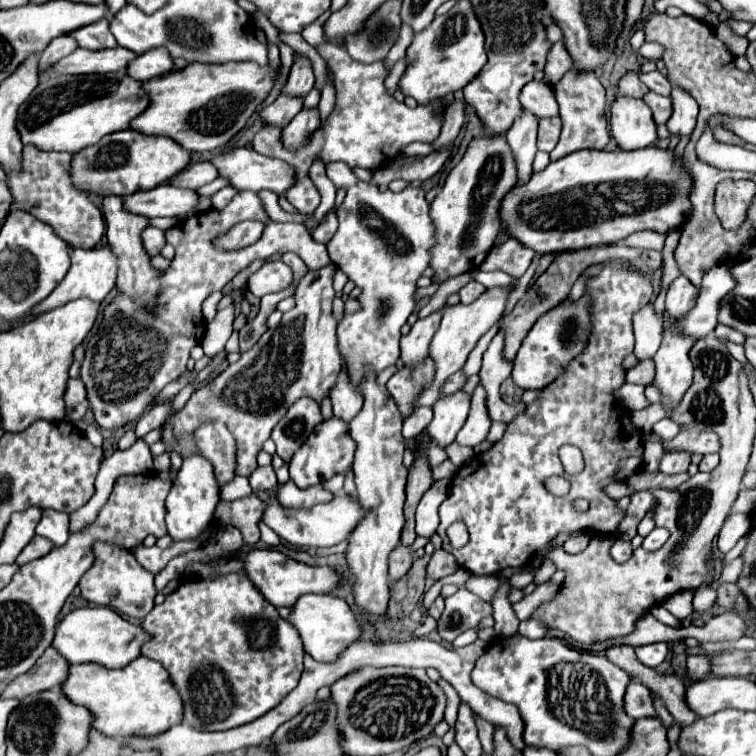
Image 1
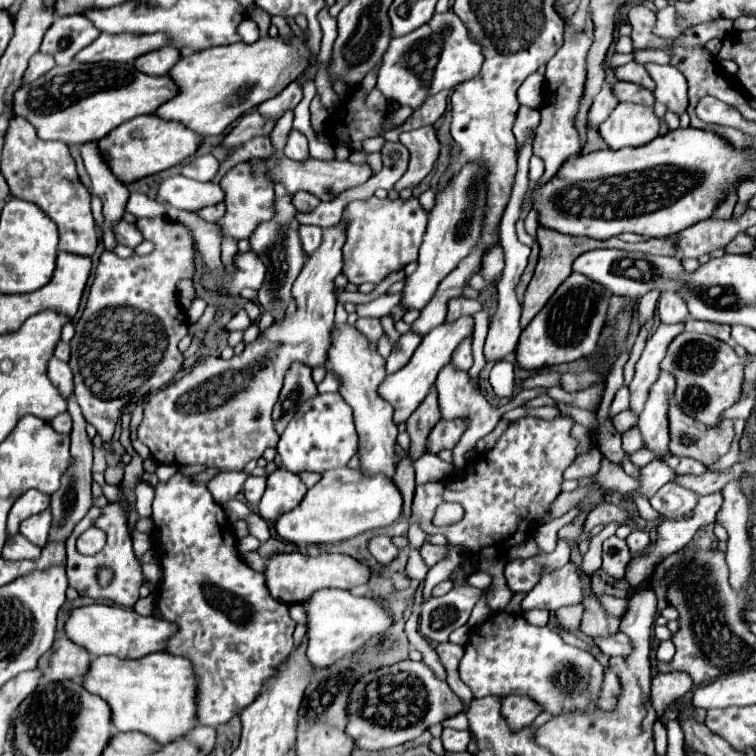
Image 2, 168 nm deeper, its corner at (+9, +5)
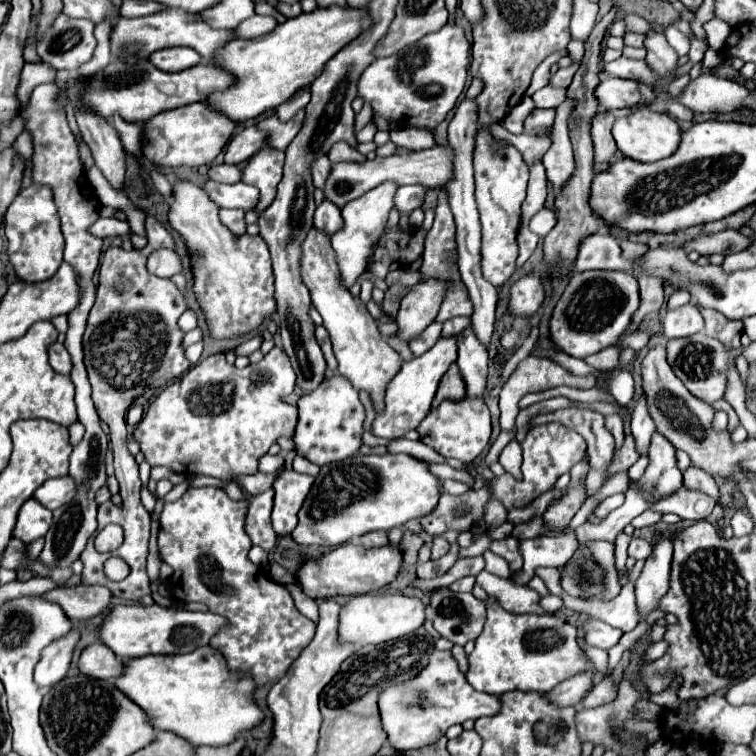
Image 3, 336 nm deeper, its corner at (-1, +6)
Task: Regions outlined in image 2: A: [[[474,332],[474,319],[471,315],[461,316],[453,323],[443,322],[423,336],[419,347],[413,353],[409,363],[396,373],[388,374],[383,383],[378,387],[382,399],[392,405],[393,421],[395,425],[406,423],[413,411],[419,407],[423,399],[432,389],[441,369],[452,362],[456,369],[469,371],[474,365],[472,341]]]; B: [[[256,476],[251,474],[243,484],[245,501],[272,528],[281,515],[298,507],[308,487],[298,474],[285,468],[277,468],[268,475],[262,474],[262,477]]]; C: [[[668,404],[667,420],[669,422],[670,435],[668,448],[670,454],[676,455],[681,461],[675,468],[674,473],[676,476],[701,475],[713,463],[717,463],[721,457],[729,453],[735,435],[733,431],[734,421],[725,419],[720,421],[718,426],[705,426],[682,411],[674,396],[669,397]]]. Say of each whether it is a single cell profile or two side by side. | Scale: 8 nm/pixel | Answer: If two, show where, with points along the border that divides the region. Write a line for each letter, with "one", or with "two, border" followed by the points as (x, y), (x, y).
A: two, border (472, 333), (454, 349), (451, 361)
B: two, border (266, 475), (265, 487), (258, 500), (257, 510)
C: two, border (680, 458), (683, 456), (695, 458), (707, 468)

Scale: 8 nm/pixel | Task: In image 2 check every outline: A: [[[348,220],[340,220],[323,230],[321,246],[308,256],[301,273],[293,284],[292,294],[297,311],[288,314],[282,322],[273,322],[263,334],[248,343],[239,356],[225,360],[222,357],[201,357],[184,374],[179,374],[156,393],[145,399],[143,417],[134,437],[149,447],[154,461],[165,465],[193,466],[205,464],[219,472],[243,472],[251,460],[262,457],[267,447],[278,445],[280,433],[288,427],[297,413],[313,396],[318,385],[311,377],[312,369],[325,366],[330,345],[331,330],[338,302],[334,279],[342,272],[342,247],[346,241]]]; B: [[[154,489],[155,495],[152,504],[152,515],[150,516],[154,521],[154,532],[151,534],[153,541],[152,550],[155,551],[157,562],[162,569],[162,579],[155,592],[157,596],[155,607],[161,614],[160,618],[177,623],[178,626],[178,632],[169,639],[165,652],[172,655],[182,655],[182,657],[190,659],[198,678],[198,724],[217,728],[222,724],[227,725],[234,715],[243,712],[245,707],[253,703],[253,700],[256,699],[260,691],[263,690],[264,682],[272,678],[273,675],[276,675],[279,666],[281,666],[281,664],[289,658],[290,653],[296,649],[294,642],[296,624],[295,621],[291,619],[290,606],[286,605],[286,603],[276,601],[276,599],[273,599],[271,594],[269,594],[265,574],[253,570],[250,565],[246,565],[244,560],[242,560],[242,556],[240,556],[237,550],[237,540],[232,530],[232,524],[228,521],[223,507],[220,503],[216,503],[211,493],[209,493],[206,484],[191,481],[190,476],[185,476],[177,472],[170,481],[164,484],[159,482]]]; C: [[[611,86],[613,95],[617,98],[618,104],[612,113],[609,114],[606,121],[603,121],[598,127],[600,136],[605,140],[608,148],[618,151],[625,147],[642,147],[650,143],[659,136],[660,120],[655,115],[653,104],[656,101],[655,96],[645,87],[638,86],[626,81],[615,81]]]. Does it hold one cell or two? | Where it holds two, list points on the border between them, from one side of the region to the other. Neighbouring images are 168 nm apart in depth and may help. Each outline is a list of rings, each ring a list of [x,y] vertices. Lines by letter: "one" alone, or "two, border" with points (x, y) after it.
A: two, border (312, 368), (303, 362), (294, 361), (286, 370), (271, 411), (273, 429), (279, 434)
B: one
C: two, border (618, 102), (630, 101), (651, 106)

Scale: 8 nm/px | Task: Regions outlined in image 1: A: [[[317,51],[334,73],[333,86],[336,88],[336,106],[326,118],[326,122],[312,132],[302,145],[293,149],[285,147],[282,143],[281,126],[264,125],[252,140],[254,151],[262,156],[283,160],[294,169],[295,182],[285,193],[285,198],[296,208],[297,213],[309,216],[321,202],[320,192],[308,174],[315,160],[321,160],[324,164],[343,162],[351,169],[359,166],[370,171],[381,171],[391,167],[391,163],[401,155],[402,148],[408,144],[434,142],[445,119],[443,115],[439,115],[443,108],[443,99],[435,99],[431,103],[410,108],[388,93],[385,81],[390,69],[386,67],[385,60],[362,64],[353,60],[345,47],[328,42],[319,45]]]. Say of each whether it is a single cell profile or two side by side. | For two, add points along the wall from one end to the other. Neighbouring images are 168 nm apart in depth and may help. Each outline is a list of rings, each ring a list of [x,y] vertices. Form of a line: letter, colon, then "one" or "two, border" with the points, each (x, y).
A: one

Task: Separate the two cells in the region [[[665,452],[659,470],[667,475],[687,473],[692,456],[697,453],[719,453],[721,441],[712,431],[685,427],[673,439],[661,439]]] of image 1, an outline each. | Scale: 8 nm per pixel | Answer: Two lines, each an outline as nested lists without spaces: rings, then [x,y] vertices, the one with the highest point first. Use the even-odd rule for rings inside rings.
[[[685,427],[673,439],[661,439],[664,449],[683,449],[697,453],[719,453],[721,441],[718,435],[712,431],[698,431],[694,428]]]
[[[667,448],[660,460],[659,470],[667,475],[687,473],[692,456],[692,452],[687,450]]]

